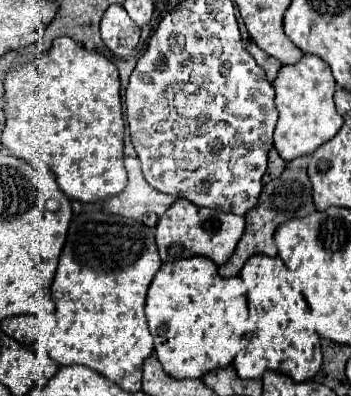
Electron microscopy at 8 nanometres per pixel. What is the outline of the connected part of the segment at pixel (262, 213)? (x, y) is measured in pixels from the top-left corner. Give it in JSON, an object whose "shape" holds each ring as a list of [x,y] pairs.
{"shape":[[[298,157],[286,165],[286,169],[282,171],[280,177],[276,177],[274,181],[264,185],[258,205],[246,213],[246,231],[244,231],[242,239],[238,241],[234,255],[224,265],[218,267],[218,273],[222,277],[234,277],[244,267],[246,259],[250,259],[252,255],[258,255],[258,253],[276,257],[278,255],[278,249],[274,243],[276,227],[288,219],[310,215],[312,211],[314,211],[314,203],[312,203],[312,185],[310,185],[310,177],[308,177],[308,157]]]}

